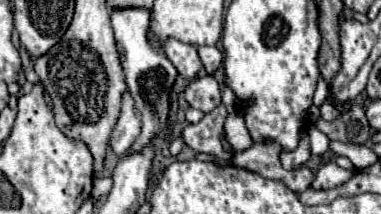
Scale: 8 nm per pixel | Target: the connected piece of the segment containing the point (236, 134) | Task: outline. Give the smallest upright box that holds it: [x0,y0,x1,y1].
[225,113,253,151]

